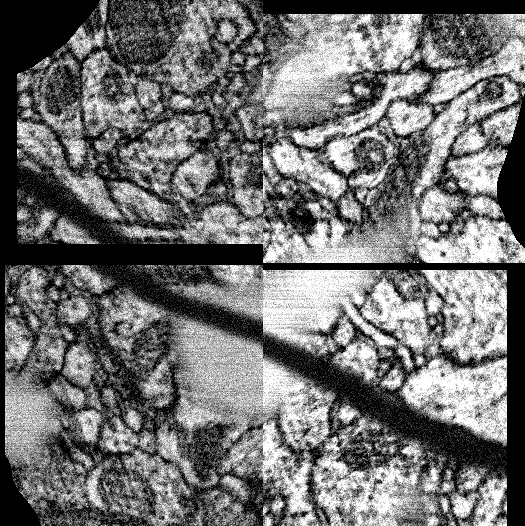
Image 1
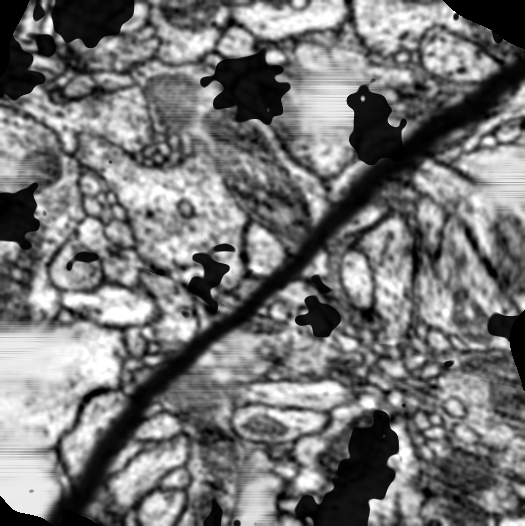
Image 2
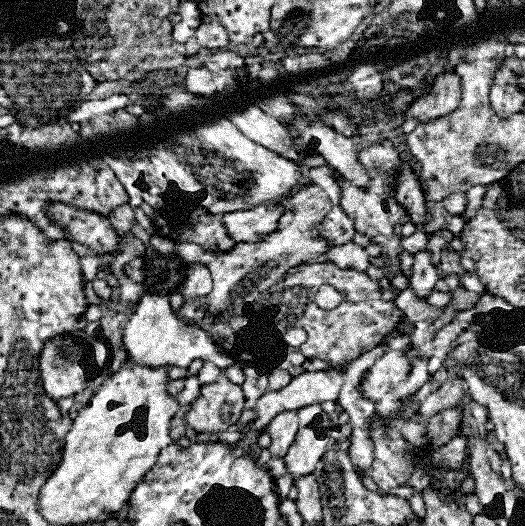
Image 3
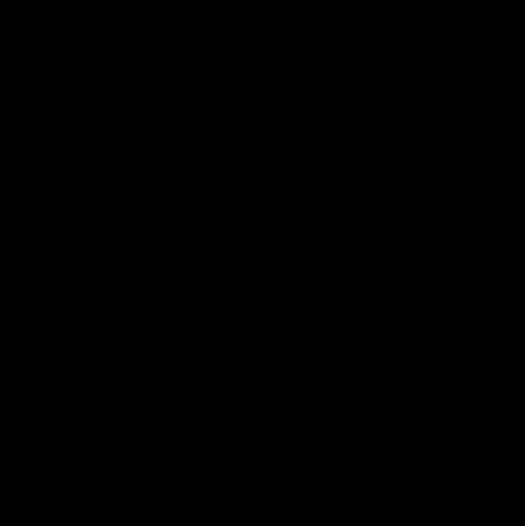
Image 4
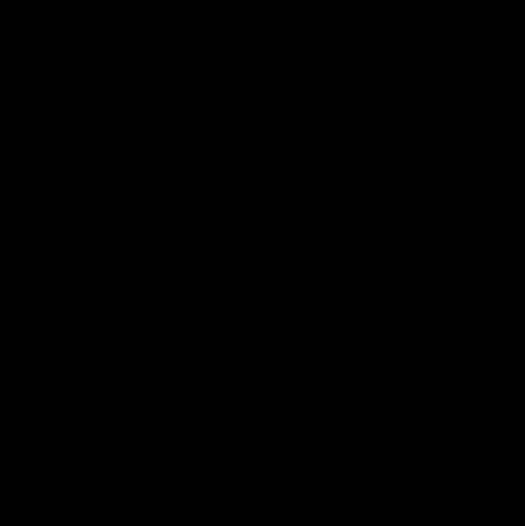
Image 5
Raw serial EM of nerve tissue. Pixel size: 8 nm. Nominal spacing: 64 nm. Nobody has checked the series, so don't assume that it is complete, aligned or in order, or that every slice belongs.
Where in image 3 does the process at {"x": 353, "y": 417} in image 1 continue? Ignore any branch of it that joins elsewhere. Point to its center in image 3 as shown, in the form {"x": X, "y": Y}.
{"x": 90, "y": 267}

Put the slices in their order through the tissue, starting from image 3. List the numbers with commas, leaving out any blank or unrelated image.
3, 2, 1

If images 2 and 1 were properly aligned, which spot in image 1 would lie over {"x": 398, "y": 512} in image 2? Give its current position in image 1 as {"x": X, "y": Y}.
{"x": 347, "y": 32}

